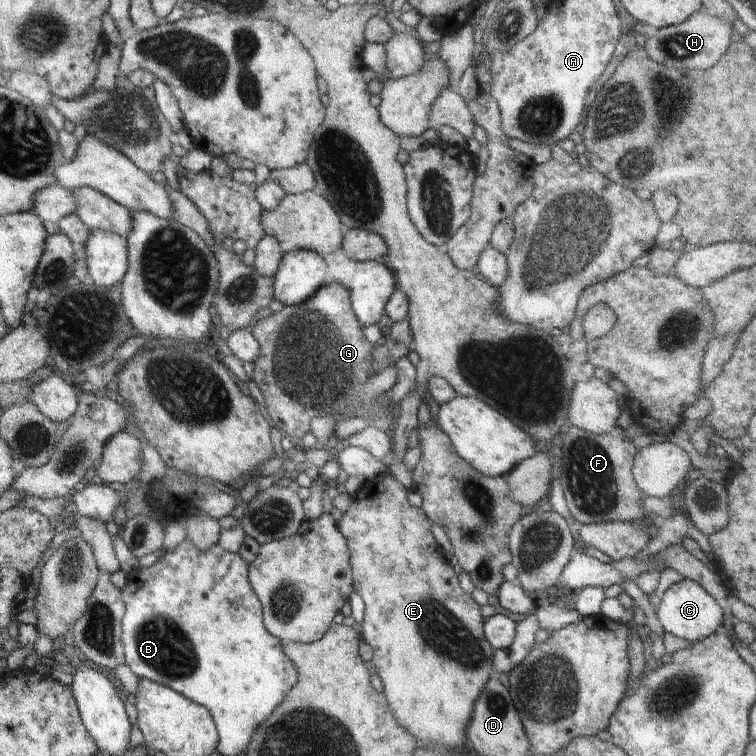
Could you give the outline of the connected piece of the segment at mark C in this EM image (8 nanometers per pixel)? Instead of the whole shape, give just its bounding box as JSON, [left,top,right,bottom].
[655,578,723,643]

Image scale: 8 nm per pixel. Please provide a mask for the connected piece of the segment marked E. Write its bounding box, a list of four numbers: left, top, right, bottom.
[338,471,494,751]

